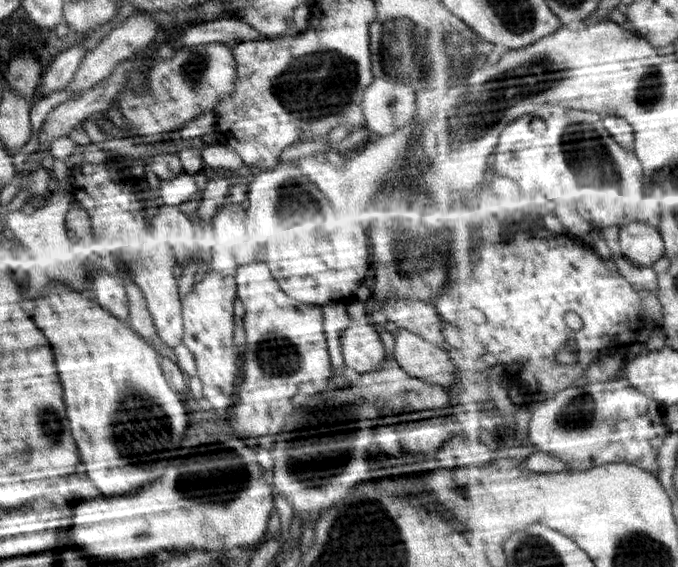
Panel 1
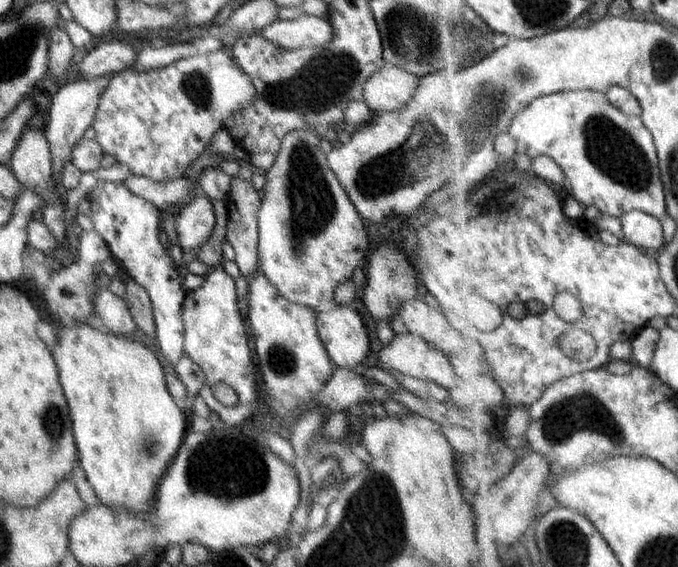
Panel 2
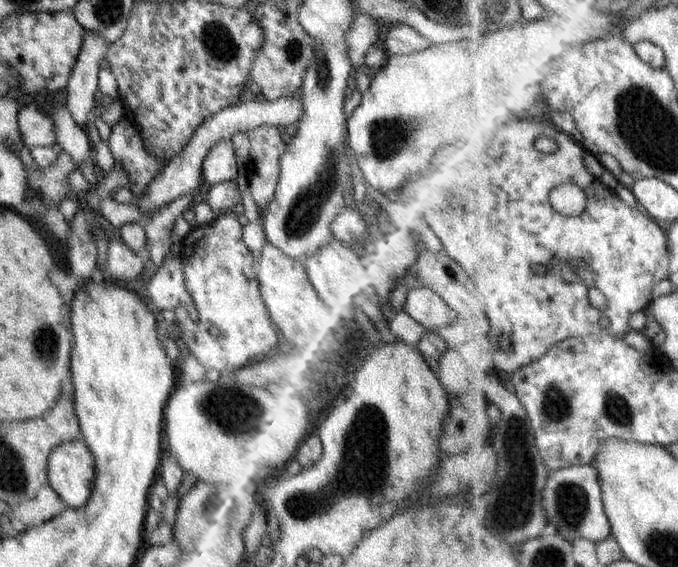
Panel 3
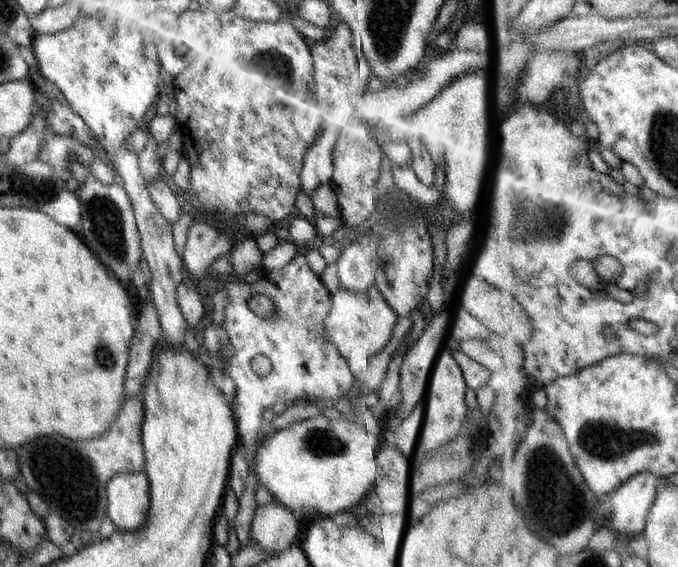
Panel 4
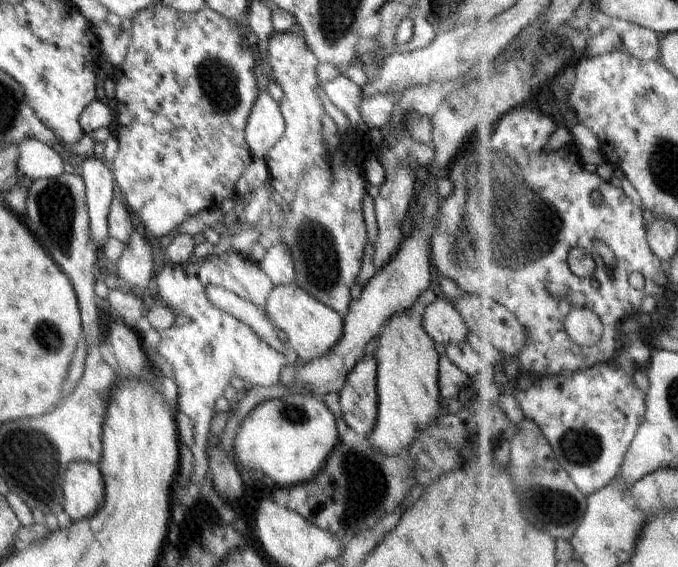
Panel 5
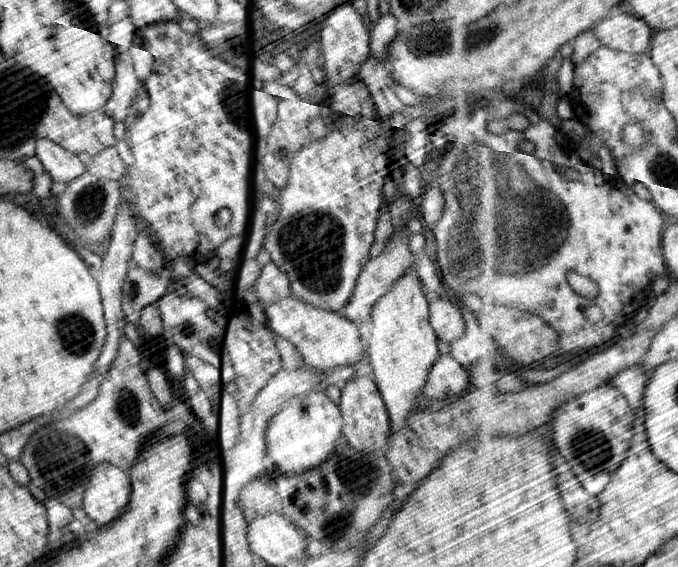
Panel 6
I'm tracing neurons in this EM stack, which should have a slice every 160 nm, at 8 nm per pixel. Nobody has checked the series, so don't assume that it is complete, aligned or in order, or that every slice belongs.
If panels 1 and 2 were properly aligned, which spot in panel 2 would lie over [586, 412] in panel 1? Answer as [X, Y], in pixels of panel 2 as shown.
[592, 402]

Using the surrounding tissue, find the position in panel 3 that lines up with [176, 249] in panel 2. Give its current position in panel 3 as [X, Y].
[186, 190]

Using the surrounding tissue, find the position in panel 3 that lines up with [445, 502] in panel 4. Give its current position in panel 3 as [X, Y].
[418, 485]

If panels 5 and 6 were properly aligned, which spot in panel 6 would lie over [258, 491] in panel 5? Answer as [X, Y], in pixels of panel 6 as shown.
[256, 494]

